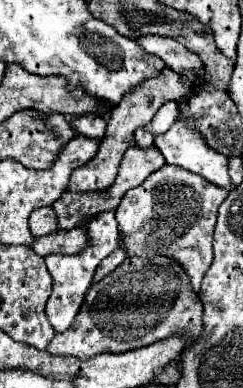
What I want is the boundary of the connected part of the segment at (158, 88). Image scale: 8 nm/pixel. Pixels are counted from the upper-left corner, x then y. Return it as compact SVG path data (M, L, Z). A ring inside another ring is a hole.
M166 70L166 72L162 72L162 76L152 78L152 80L144 80L138 88L130 90L122 98L122 102L118 106L114 106L114 110L110 110L106 138L100 142L98 154L90 162L86 162L84 166L80 166L80 168L76 168L72 172L68 190L86 192L86 190L100 190L100 188L110 186L114 182L114 178L116 178L116 172L118 172L118 166L120 166L120 160L122 160L124 152L134 142L134 130L140 128L140 126L144 126L144 124L148 124L152 120L152 116L156 114L156 110L164 102L170 102L170 100L178 102L180 98L184 98L192 90L192 86L188 82L190 80L186 80L186 76L180 76L180 74L172 72L172 70Z

